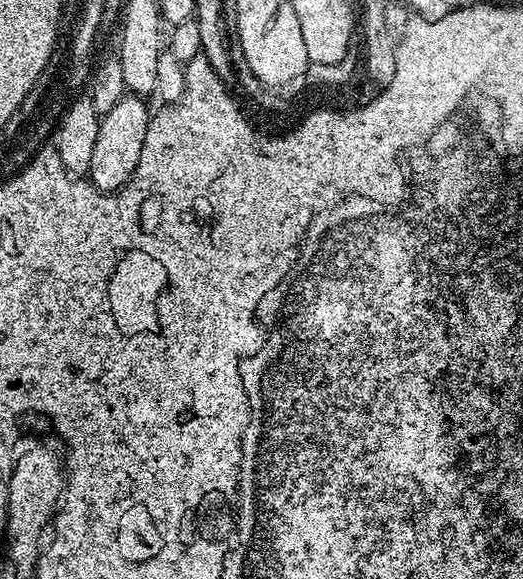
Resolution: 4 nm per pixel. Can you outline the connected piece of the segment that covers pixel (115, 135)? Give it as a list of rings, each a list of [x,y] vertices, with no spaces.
[[[132,92],[111,108],[111,112],[101,115],[99,137],[95,140],[95,150],[91,152],[91,164],[87,175],[88,181],[95,188],[106,192],[124,186],[139,164],[139,156],[143,152],[143,136],[147,136],[151,110],[145,107],[146,99]]]

